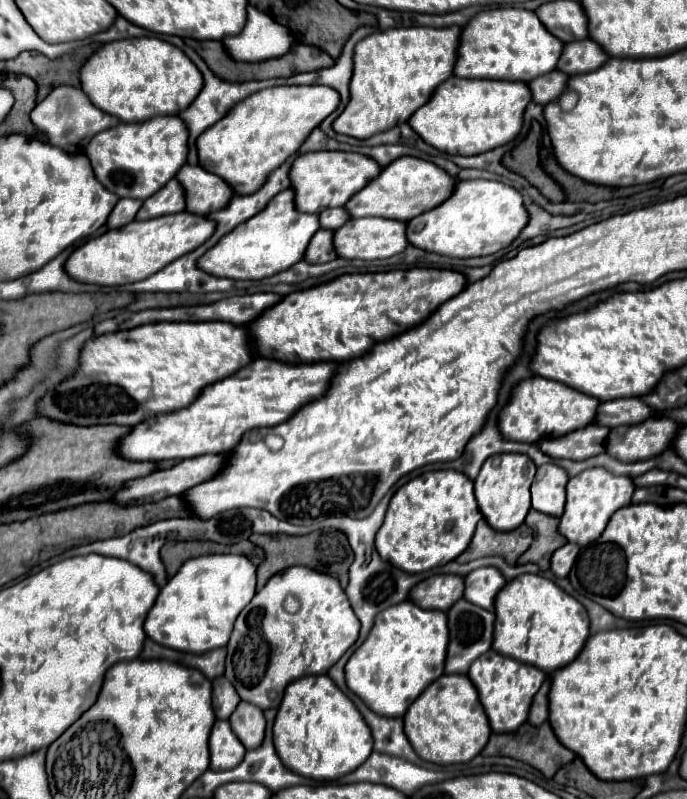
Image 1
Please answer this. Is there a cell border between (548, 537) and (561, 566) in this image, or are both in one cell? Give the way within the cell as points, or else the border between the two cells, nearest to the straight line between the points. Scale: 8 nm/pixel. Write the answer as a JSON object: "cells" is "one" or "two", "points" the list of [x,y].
{"cells":"two","points":[[550,569],[550,560],[552,554],[557,549],[559,549],[559,547],[566,545],[568,542]]}

